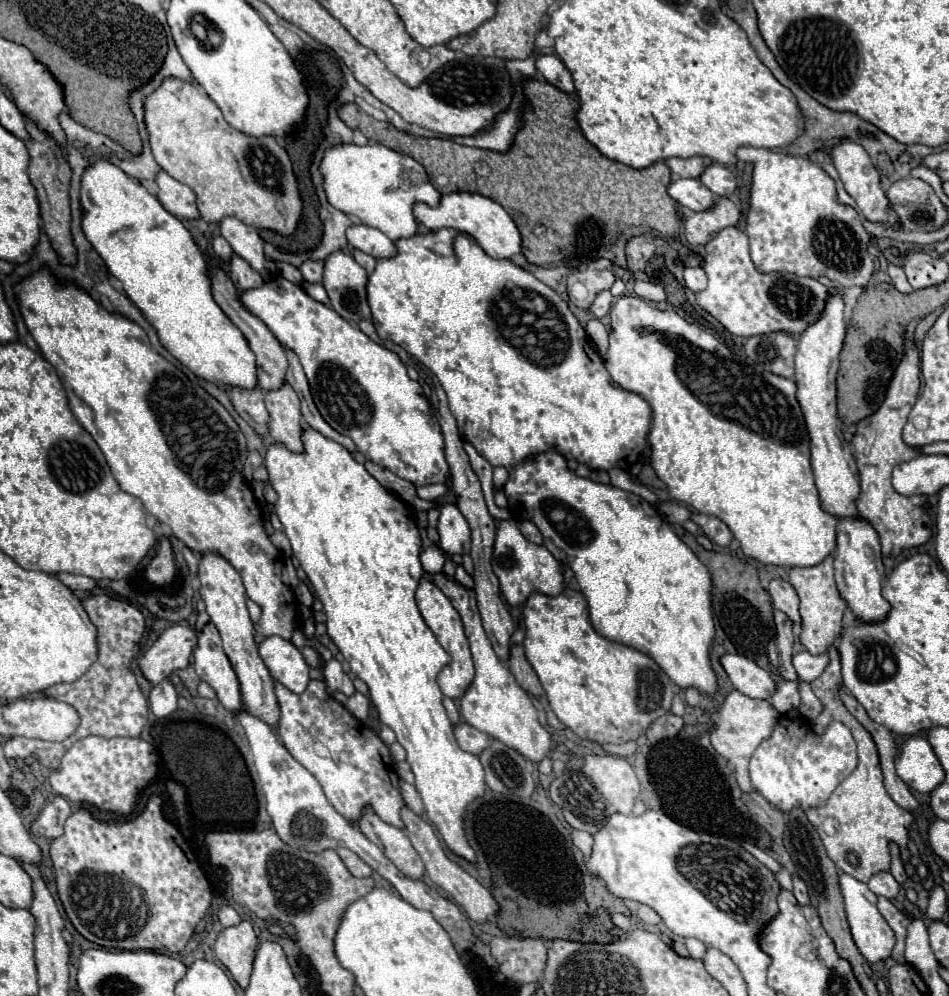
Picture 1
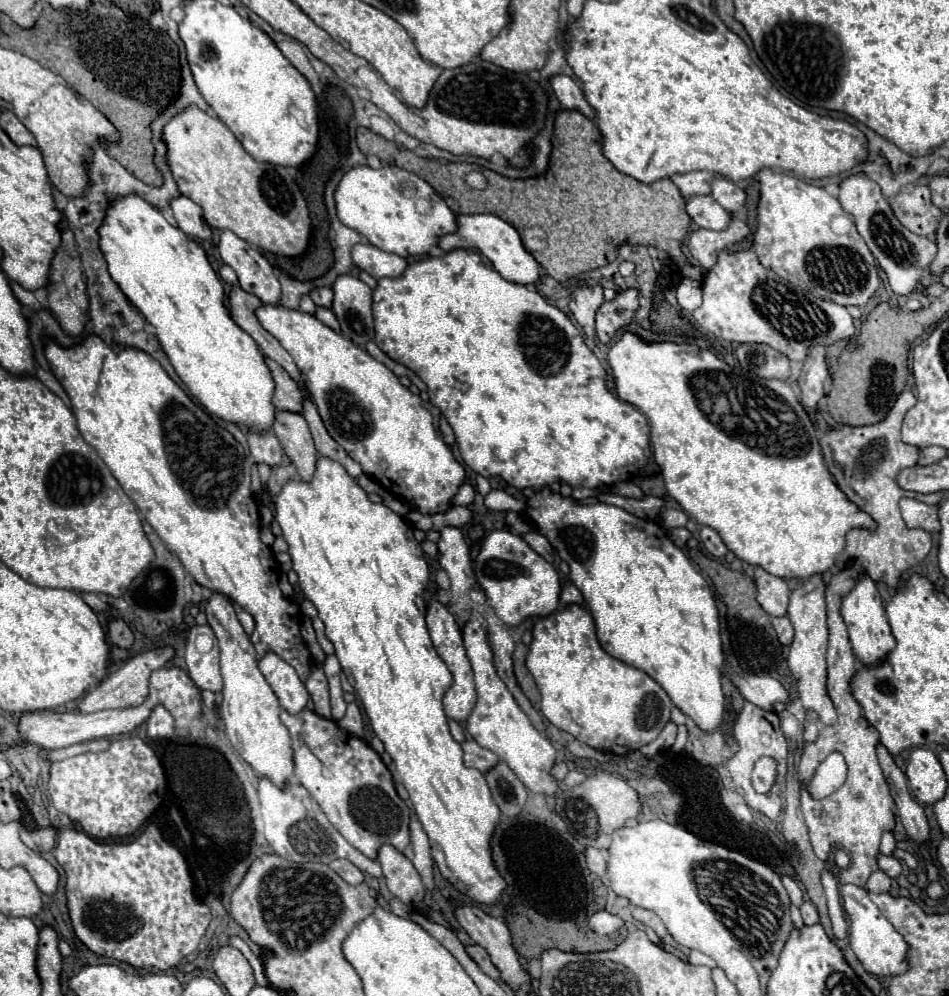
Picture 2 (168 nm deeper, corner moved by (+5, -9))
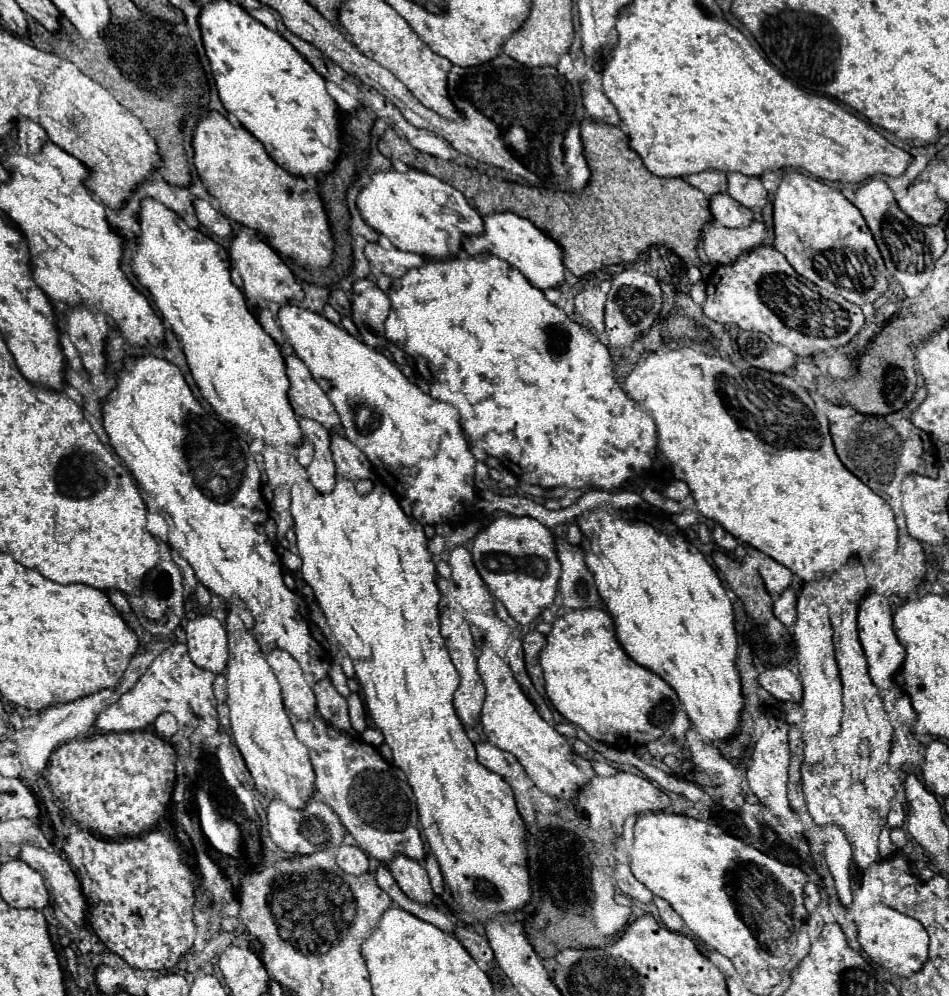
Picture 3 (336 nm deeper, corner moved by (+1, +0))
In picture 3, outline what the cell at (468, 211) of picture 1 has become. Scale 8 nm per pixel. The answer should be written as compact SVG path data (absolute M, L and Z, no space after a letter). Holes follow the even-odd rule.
M495 210L489 212L483 218L483 230L479 234L463 234L461 236L461 250L465 254L475 256L479 252L493 252L495 256L507 260L511 266L515 266L533 286L539 290L557 286L563 282L563 264L561 264L561 250L553 238L537 230L527 218L517 216L509 210Z

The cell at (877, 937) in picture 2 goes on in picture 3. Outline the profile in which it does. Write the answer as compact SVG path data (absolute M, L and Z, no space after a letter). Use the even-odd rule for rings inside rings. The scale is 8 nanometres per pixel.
M873 904L861 912L859 932L857 932L861 948L869 954L871 960L891 970L893 974L907 976L919 970L927 960L927 932L925 928L911 916L901 914L895 908L885 904Z

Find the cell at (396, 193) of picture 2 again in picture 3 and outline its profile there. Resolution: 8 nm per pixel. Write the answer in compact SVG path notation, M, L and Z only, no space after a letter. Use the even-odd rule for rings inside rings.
M393 168L377 170L371 176L369 184L359 192L357 208L359 208L359 214L365 220L365 224L369 224L379 234L383 234L395 248L417 252L417 254L427 252L429 256L449 256L449 254L457 252L461 234L481 230L481 216L477 214L475 208L471 208L467 204L465 196L459 190L455 190L451 184L435 178L433 174L417 170L417 168L409 168L407 172L399 172Z

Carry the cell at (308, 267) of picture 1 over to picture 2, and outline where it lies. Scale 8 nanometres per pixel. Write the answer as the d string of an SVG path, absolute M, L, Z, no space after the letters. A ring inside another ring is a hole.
M315 287L309 297L315 301L315 305L319 307L331 307L331 299L333 299L333 291L327 287Z

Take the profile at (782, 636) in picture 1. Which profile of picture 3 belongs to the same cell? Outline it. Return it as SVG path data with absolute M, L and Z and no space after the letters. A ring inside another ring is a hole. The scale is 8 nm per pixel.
M785 590L779 596L771 596L771 604L773 604L775 616L785 626L795 624L795 594L791 590Z

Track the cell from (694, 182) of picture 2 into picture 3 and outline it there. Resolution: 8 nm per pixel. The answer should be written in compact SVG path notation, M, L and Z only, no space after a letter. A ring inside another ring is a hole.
M703 170L703 172L695 172L695 174L687 174L683 176L691 186L699 188L707 198L711 198L717 192L725 190L725 182L727 176L719 170Z

